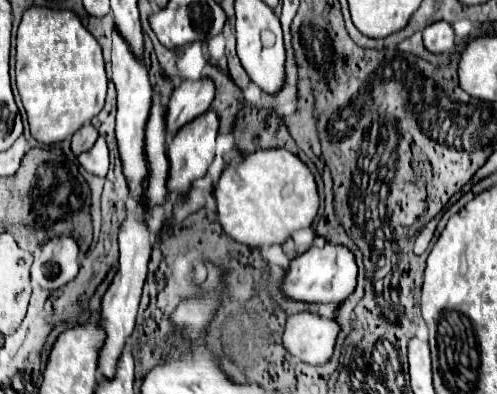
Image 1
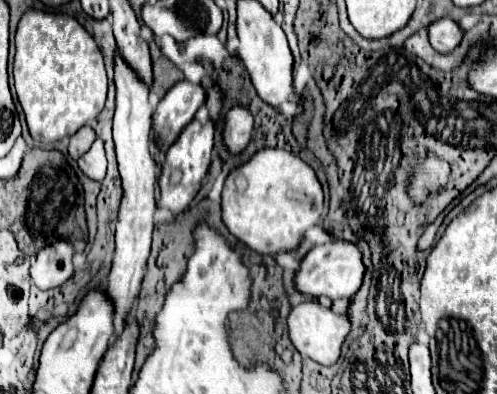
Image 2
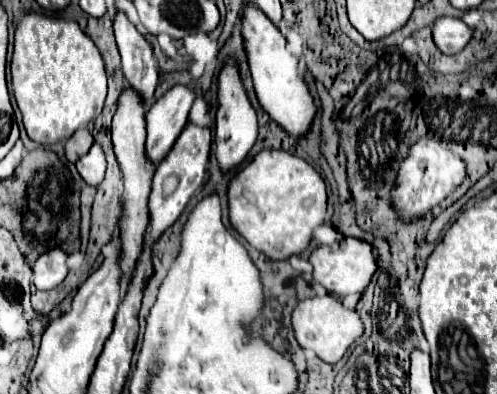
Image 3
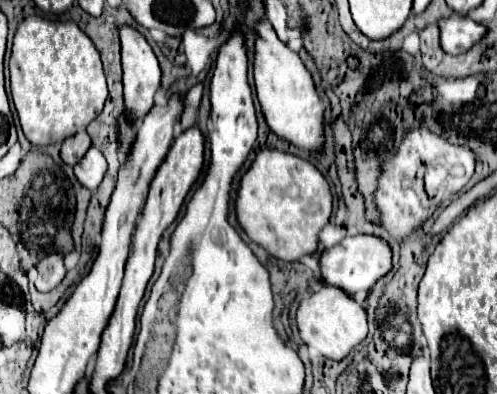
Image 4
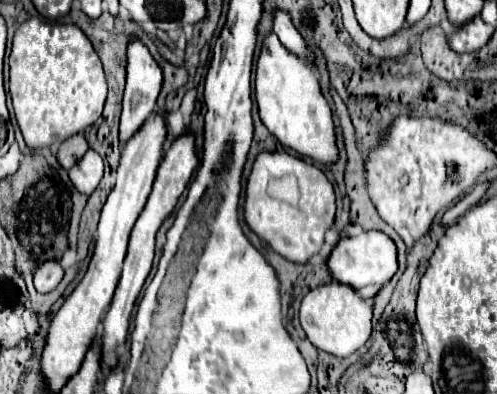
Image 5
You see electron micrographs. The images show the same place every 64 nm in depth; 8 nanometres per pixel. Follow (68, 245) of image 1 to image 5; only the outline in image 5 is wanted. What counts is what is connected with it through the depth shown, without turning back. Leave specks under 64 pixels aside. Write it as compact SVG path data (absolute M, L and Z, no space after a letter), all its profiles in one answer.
M48 260L46 264L42 264L36 274L34 274L34 288L40 292L40 294L46 294L46 292L52 292L58 282L62 280L64 276L64 270L62 266L56 262L56 260Z

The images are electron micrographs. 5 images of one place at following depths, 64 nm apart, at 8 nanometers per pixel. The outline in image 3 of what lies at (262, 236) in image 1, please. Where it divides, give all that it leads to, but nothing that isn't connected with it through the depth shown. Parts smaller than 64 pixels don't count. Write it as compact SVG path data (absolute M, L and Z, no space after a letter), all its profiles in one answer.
M262 150L238 172L228 186L230 224L248 240L250 246L272 260L288 260L302 254L312 232L324 222L328 194L322 176L302 158L284 150Z

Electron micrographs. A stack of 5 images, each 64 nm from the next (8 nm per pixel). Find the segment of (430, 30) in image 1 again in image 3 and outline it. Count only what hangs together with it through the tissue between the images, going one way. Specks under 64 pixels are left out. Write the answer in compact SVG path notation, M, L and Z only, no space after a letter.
M438 18L434 22L434 42L444 54L458 54L464 50L464 46L472 40L474 30L464 24L460 18Z

